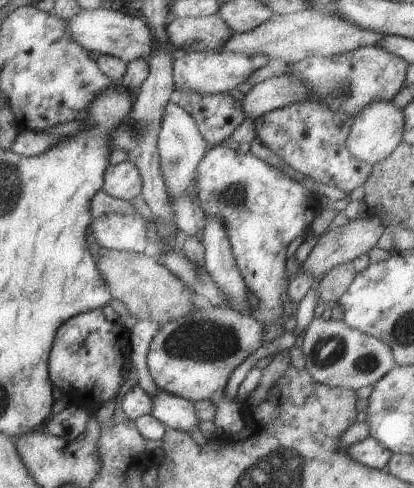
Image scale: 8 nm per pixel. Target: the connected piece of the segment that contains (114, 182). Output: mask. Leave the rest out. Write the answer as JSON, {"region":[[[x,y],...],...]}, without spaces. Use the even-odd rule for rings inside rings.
{"region":[[[130,160],[115,165],[109,165],[104,172],[102,190],[112,198],[125,201],[134,200],[140,196],[143,180],[140,171]]]}

